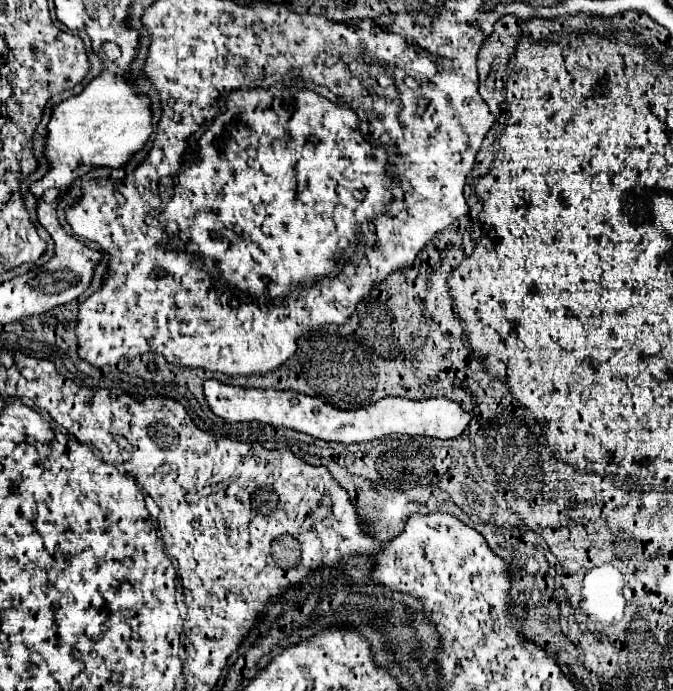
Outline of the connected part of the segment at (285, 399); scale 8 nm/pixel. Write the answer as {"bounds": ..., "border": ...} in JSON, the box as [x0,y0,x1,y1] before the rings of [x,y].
{"bounds":[203,380,471,442],"border":[[[205,380],[203,384],[205,400],[211,412],[225,422],[247,422],[257,420],[261,424],[271,424],[277,428],[291,428],[305,432],[313,438],[327,442],[371,442],[387,434],[407,434],[407,436],[433,436],[433,438],[457,438],[463,434],[471,422],[471,414],[465,412],[457,402],[447,398],[427,398],[427,400],[407,400],[407,398],[381,398],[369,406],[355,410],[341,410],[319,398],[305,396],[301,392],[277,392],[277,390],[257,390],[257,388],[237,388],[227,386],[219,380]]]}

